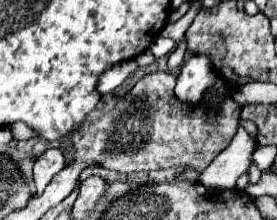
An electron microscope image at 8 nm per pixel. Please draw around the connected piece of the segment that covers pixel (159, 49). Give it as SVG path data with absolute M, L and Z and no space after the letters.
M158 36L156 40L154 40L154 44L150 46L150 52L156 56L156 58L162 58L162 56L168 56L172 50L174 50L174 40L170 40L170 38L164 38L164 36Z

